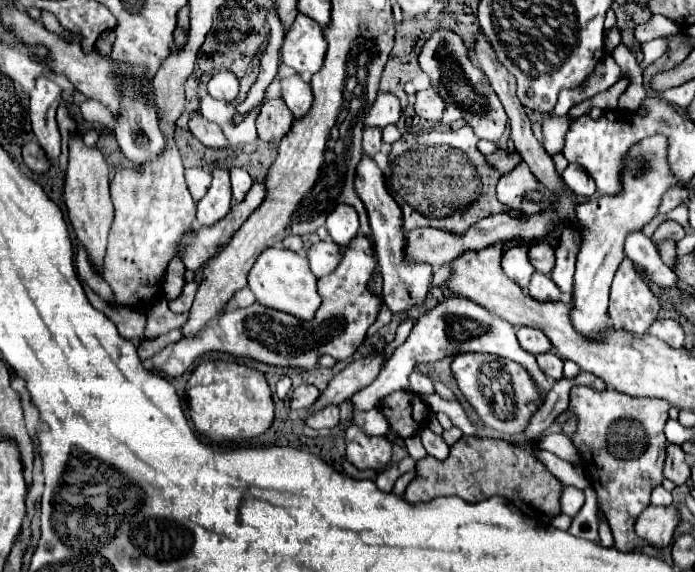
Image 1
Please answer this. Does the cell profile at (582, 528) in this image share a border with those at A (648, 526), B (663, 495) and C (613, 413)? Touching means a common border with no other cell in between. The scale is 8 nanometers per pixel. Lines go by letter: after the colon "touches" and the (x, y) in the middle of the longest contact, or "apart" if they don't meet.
A: apart
B: apart
C: touches (596, 494)

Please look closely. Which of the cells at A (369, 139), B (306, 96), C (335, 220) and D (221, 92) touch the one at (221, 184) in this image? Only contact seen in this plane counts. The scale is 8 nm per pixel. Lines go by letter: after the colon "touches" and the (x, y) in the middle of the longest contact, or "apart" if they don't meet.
A: apart
B: apart
C: apart
D: apart

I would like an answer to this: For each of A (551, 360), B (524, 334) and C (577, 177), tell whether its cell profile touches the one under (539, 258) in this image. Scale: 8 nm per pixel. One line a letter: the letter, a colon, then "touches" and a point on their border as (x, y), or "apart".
A: apart
B: apart
C: apart

